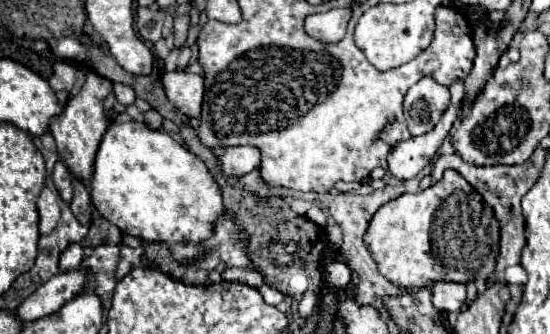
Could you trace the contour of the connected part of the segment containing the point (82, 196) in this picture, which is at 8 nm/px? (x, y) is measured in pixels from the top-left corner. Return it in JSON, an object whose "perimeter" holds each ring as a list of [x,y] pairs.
{"perimeter":[[[74,177],[74,199],[72,199],[70,207],[72,207],[72,213],[80,219],[80,223],[84,223],[84,225],[90,223],[90,215],[92,215],[90,193],[88,193],[88,187],[84,185],[84,181],[78,177]]]}

